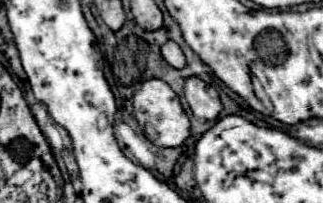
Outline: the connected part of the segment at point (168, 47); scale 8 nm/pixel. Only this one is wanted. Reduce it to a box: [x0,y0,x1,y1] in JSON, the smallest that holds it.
[162,41,186,69]

